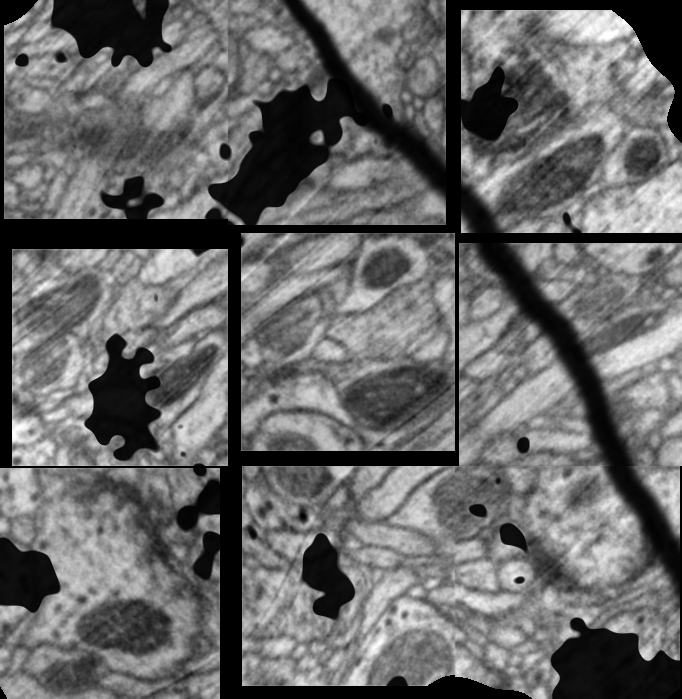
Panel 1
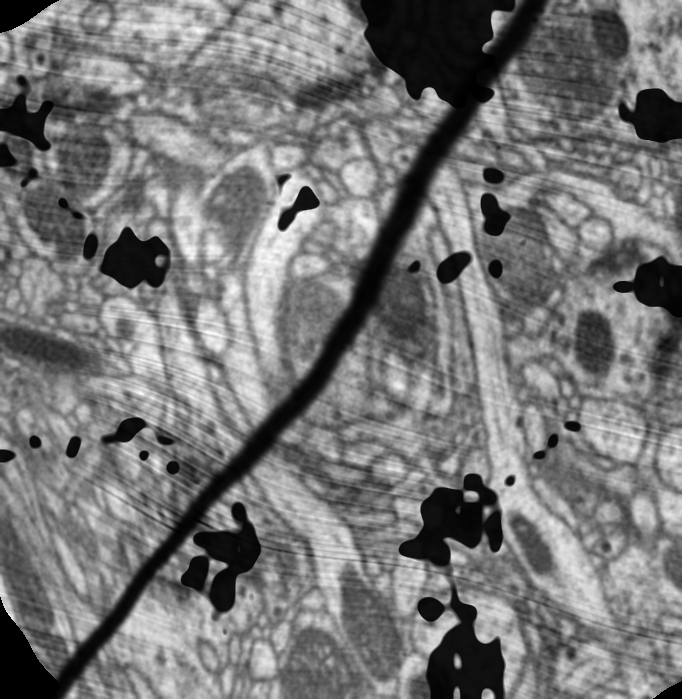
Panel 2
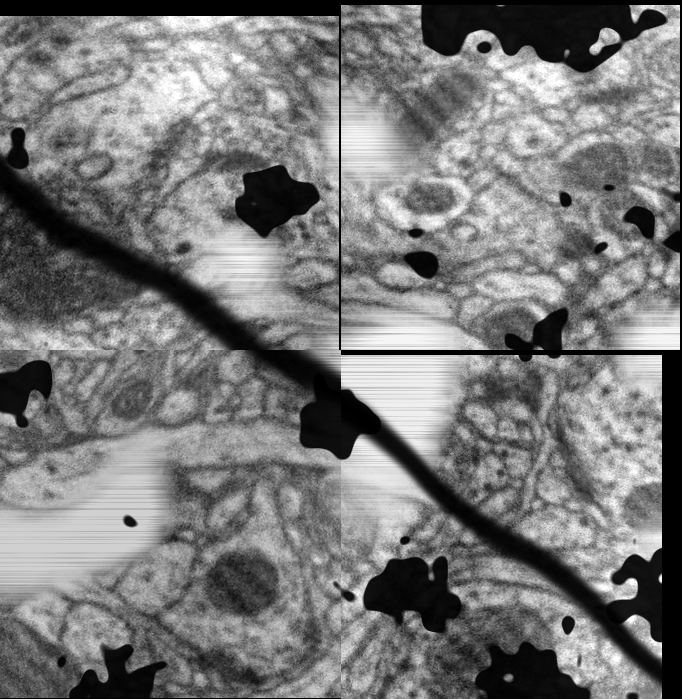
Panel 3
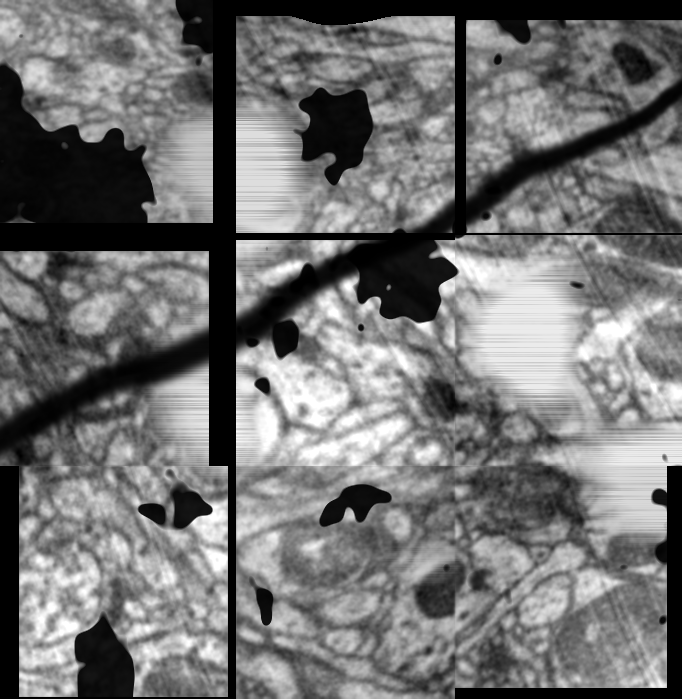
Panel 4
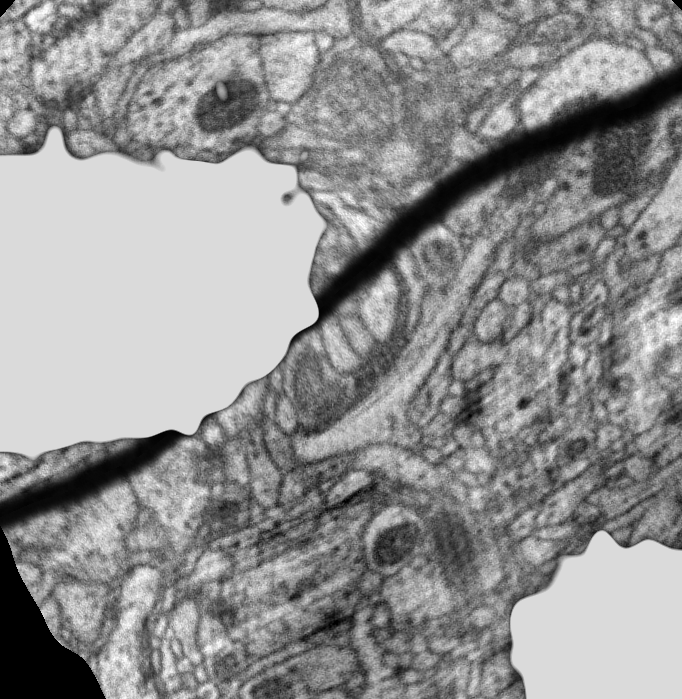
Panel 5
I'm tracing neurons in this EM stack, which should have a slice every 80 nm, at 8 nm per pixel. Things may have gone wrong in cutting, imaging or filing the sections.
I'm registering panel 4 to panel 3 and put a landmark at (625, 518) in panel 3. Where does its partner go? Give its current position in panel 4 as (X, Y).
(24, 484)

